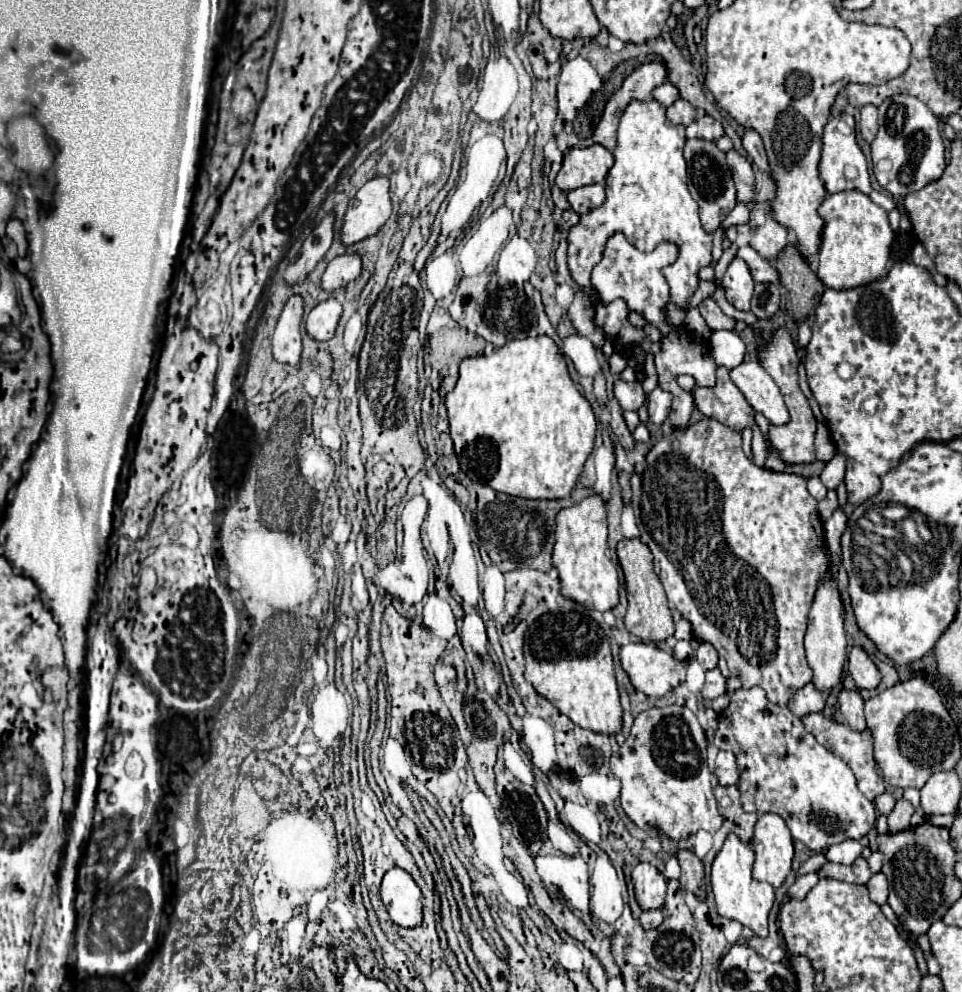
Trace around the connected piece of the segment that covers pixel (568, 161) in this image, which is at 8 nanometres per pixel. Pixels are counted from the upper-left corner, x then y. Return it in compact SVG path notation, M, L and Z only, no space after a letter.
M594 144L590 148L570 148L564 154L562 168L556 176L556 186L568 192L588 184L604 182L612 164L614 164L612 152L608 152L600 144Z

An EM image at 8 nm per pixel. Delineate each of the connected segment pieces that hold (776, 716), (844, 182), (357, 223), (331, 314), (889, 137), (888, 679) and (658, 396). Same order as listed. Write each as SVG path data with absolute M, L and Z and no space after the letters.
M762 688L736 690L730 696L730 704L726 706L726 710L720 712L718 722L720 724L714 736L714 746L736 754L740 768L738 790L744 812L754 812L758 816L774 812L782 816L792 832L792 838L814 852L824 852L832 844L840 844L846 838L860 840L874 828L876 806L858 790L850 766L838 756L830 754L824 746L820 746L816 738L804 730L802 720L794 716L788 708L772 704Z
M840 114L838 118L830 118L828 124L824 126L824 136L822 136L822 160L818 166L820 178L824 182L824 188L828 194L836 194L836 192L844 192L844 190L860 190L864 194L868 194L878 206L882 206L884 210L892 210L894 202L892 198L874 192L870 186L870 176L868 176L868 166L866 166L866 158L864 152L860 150L858 142L856 142L856 124L854 118L850 114Z
M388 178L368 180L356 196L350 200L344 224L342 224L342 244L352 246L380 232L392 214Z
M334 298L324 300L308 314L306 332L318 342L326 342L334 336L340 316L342 316L342 304Z
M900 94L886 98L878 110L880 130L872 142L874 176L878 184L884 190L888 190L894 198L902 198L938 180L938 176L942 176L946 168L944 144L940 136L938 118L928 110L928 106L916 96Z
M872 656L872 660L874 660L874 664L878 666L878 670L880 670L880 674L882 674L882 682L880 682L880 686L878 686L878 692L894 686L894 684L898 682L898 672L896 672L896 668L894 668L890 662L878 660L876 656Z
M656 388L656 390L648 396L650 422L652 422L652 424L662 424L662 422L668 418L668 414L670 414L670 404L672 404L670 392L664 392L662 388Z

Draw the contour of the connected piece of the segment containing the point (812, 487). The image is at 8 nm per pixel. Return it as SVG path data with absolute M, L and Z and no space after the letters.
M810 478L808 480L808 492L816 498L816 500L822 500L822 498L826 498L826 486L820 482L820 478Z

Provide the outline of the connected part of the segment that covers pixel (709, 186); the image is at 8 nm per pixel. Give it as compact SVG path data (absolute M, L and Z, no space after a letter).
M692 138L684 146L684 158L688 162L688 186L692 198L700 206L700 222L708 234L716 232L716 228L724 222L724 218L734 210L736 206L736 188L732 182L732 174L726 164L724 152L716 148L714 142Z

